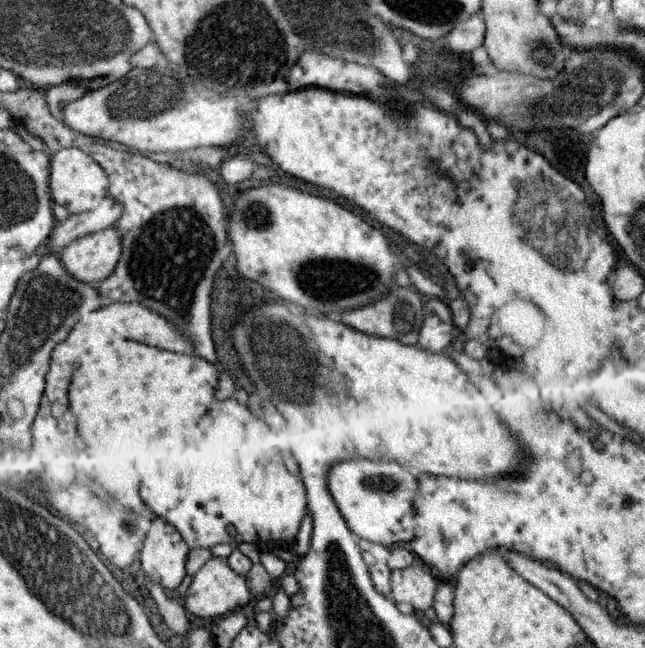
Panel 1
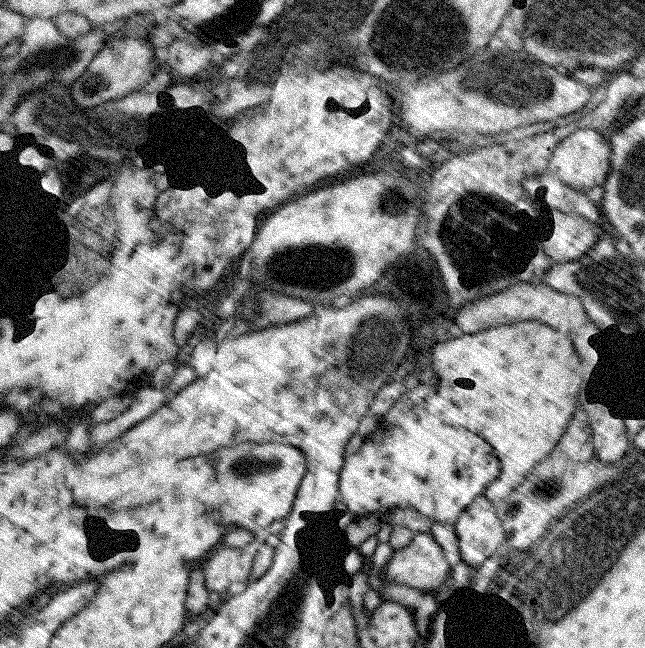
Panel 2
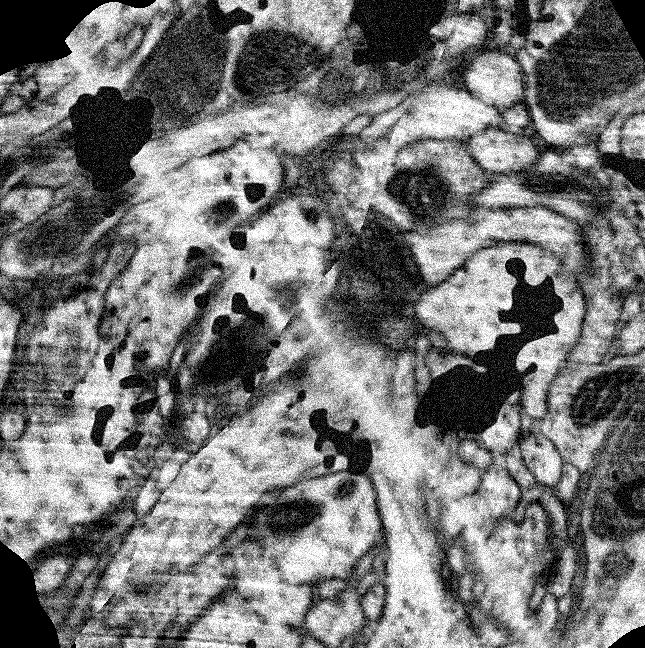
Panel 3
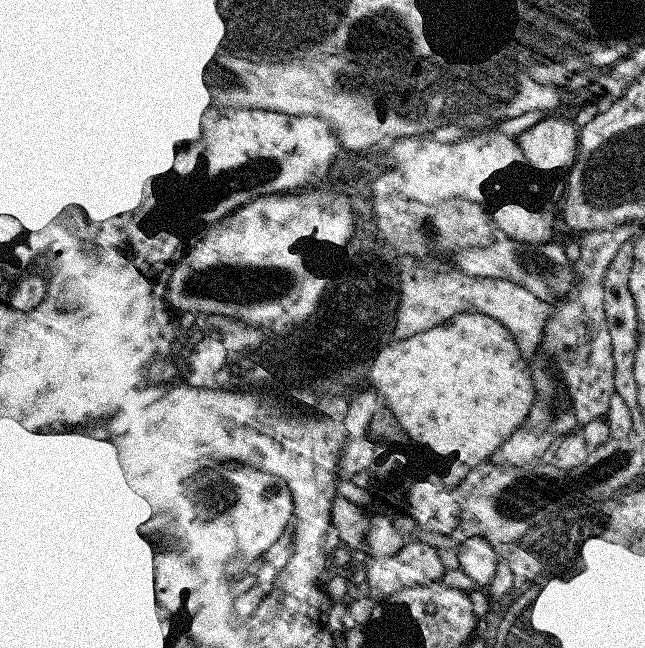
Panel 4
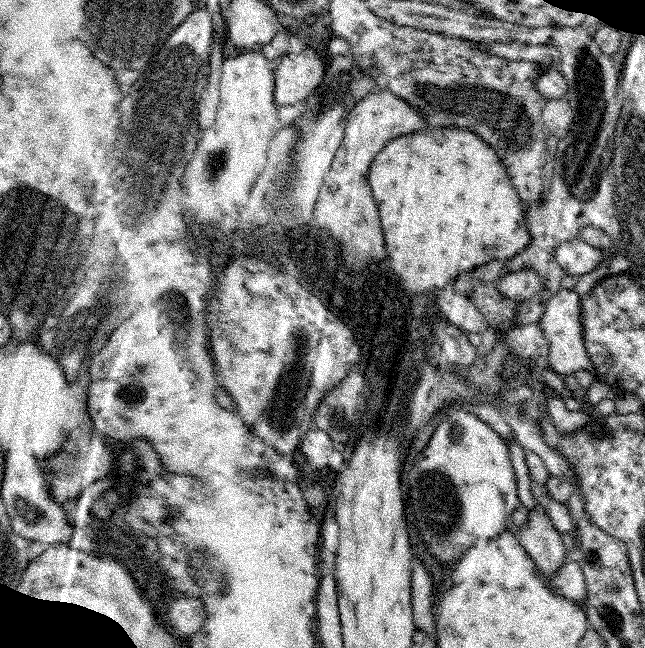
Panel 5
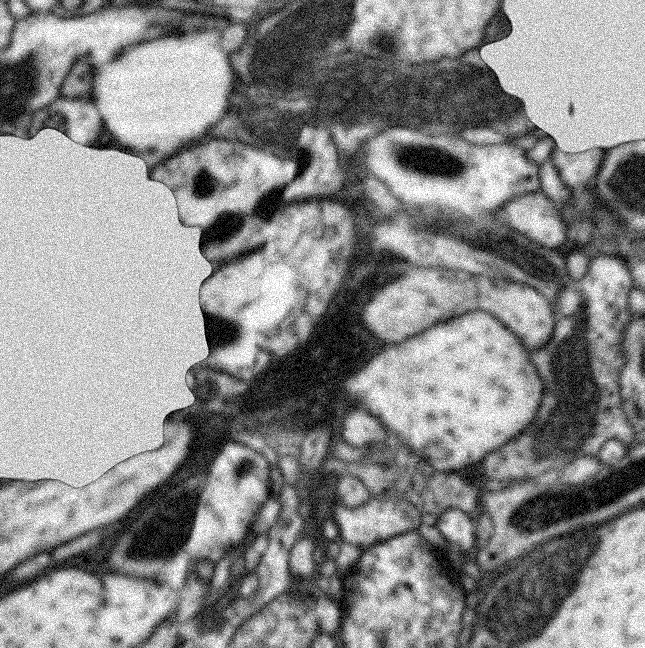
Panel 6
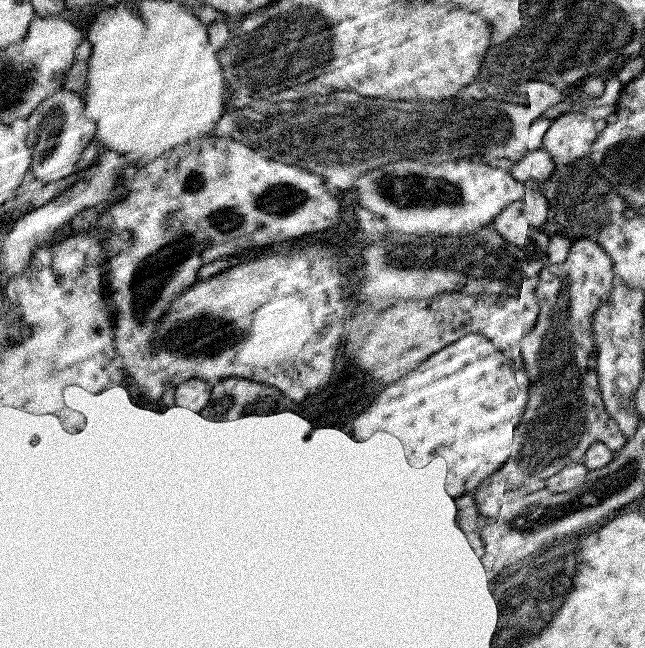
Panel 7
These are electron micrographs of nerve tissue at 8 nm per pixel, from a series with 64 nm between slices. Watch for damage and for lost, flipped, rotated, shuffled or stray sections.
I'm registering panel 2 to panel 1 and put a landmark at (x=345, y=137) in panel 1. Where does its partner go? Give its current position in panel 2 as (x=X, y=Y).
(x=315, y=119)

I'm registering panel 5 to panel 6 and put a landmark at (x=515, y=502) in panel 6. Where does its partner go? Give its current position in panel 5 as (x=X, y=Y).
(x=567, y=194)

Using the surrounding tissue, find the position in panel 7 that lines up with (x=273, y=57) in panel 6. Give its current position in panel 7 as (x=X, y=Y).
(x=251, y=61)

